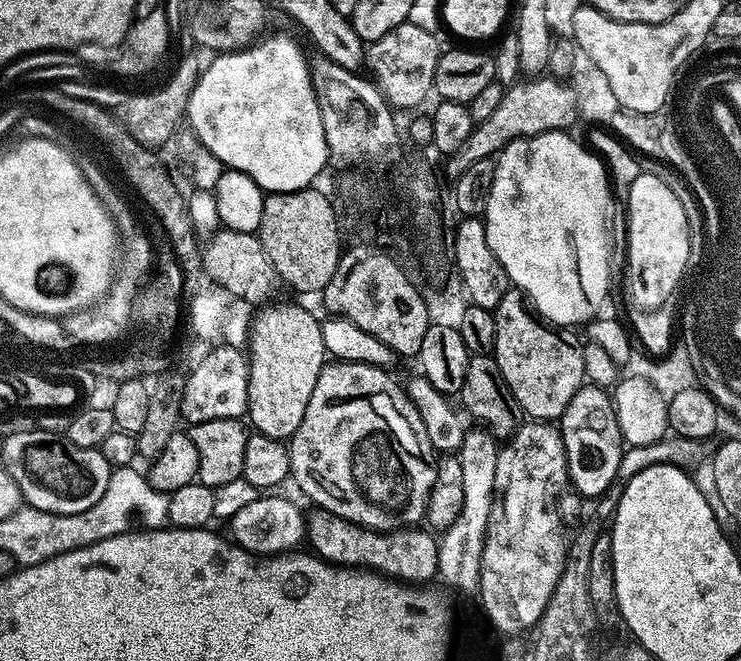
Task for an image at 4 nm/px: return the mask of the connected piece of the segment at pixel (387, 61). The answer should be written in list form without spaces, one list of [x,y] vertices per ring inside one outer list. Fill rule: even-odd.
[[[405,22],[390,30],[390,34],[367,45],[363,63],[372,71],[371,79],[393,109],[416,108],[427,98],[428,92],[430,96],[433,91],[434,66],[438,66],[442,51],[442,45],[436,39],[437,33],[427,32],[422,30],[422,26]]]

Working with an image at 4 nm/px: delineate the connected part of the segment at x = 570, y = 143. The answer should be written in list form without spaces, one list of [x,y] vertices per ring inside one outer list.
[[[564,130],[543,132],[507,144],[495,157],[496,169],[490,173],[492,185],[482,204],[482,219],[486,242],[490,242],[490,250],[502,262],[509,281],[551,324],[576,326],[572,324],[583,325],[593,319],[596,307],[608,296],[608,259],[612,248],[608,245],[604,215],[612,208],[614,189],[599,155],[568,135],[572,134]]]

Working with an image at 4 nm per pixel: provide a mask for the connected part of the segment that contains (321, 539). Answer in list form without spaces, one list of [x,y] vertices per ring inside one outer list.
[[[323,510],[317,511],[315,514],[317,516],[314,518],[311,517],[310,527],[308,530],[310,535],[310,542],[312,538],[312,542],[316,546],[316,548],[314,548],[315,555],[319,556],[322,560],[327,560],[329,564],[333,566],[343,566],[351,570],[371,570],[373,573],[385,576],[387,578],[391,578],[396,582],[407,582],[409,585],[412,586],[420,586],[416,584],[422,583],[423,580],[430,579],[432,575],[434,577],[437,575],[438,569],[440,567],[440,545],[438,543],[437,537],[433,535],[431,531],[423,530],[424,532],[416,532],[420,530],[397,530],[389,533],[376,532],[372,528],[363,528],[362,526],[358,526],[357,524],[352,524],[351,522],[349,522],[349,520],[343,520],[342,518],[338,518],[337,516],[331,516],[329,512]]]

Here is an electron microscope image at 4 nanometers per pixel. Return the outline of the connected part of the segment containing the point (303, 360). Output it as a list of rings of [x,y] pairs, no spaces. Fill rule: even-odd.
[[[272,308],[258,315],[254,320],[254,331],[250,336],[250,367],[248,370],[248,410],[247,419],[252,419],[251,427],[261,436],[269,436],[279,442],[287,441],[302,426],[302,414],[306,414],[306,402],[314,394],[314,382],[324,369],[326,353],[322,342],[321,321],[315,320],[304,308]]]

